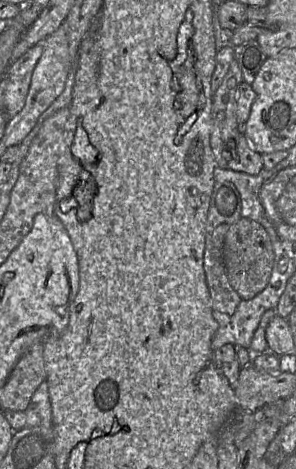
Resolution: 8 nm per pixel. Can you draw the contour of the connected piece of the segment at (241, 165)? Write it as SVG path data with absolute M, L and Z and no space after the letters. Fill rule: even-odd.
M244 133L228 142L231 160L228 167L237 172L257 175L264 169L262 154L257 152Z

